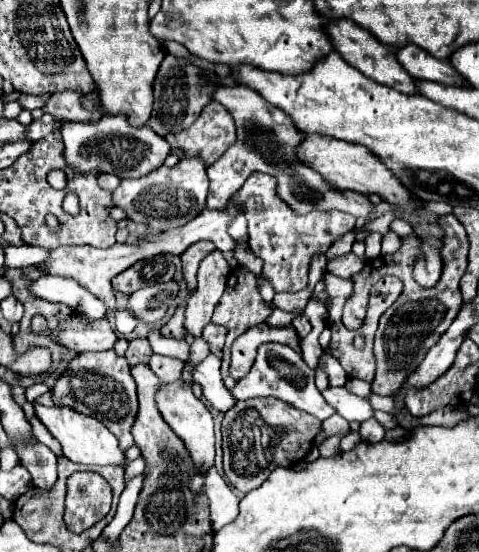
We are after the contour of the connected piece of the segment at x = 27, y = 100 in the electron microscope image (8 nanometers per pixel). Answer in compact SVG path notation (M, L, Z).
M49 93L45 95L21 95L19 97L19 103L25 107L25 109L29 109L29 111L33 111L33 109L37 109L37 107L43 107L47 101L49 101Z

